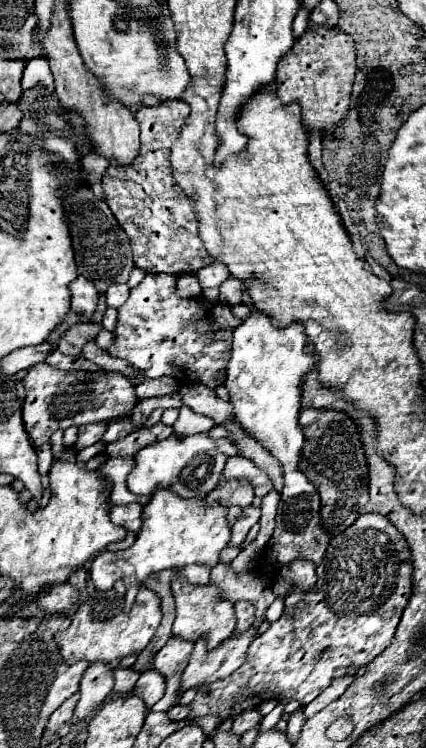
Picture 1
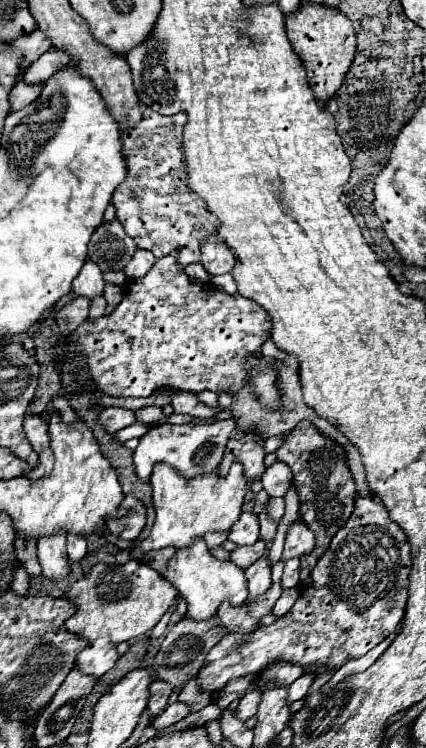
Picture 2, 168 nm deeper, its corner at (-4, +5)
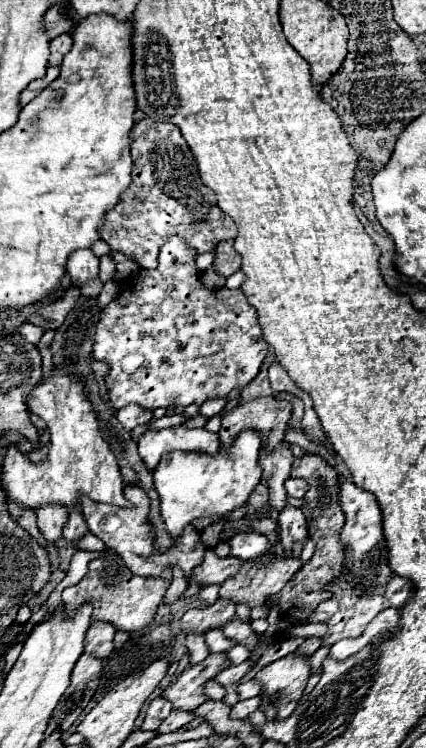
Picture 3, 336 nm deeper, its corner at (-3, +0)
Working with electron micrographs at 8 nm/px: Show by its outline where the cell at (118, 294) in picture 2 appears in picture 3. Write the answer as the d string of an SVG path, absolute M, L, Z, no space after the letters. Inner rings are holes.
M107 253L100 257L99 277L103 283L113 279L116 272L116 263L110 257L111 253Z

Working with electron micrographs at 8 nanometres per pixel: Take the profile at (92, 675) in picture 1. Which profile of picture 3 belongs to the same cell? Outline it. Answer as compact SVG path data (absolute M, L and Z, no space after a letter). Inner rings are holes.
M94 621L86 633L84 653L92 653L92 655L98 655L100 659L104 659L114 649L114 645L112 645L114 633L116 633L116 629L110 623Z

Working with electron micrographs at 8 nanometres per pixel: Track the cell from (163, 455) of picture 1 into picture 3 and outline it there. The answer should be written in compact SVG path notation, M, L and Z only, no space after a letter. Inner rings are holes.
M166 427L166 429L148 429L138 437L138 451L148 469L154 469L160 457L168 451L206 451L216 453L220 449L220 437L208 429L190 429L190 427Z

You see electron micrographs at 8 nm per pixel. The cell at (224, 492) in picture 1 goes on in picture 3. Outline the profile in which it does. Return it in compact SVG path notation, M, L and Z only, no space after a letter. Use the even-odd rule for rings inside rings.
M274 395L270 397L258 397L252 401L242 403L240 407L234 407L226 413L222 413L222 429L220 429L220 441L224 447L228 447L238 431L250 427L258 429L258 433L268 439L268 449L274 449L286 433L288 421L292 417L292 403L286 399L278 399Z

